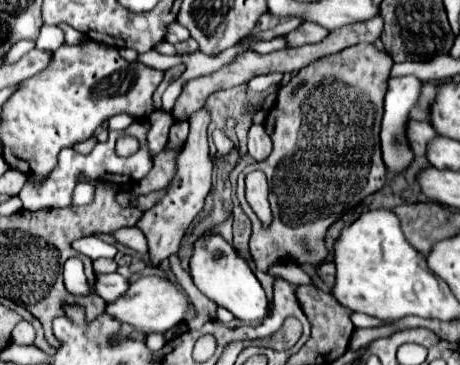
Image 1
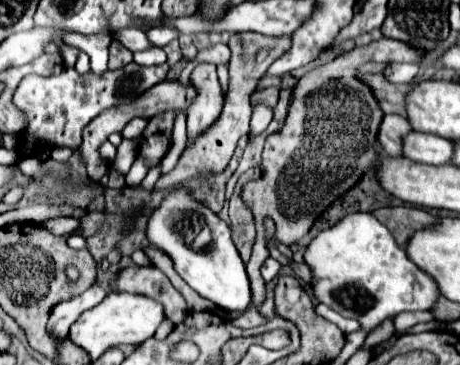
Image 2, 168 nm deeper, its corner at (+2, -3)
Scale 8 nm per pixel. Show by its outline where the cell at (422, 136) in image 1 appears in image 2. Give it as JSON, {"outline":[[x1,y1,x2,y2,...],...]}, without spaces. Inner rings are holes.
{"outline":[[383,115,383,121,379,125,379,143,391,157,401,155,401,141,411,131,411,125,401,115]]}

